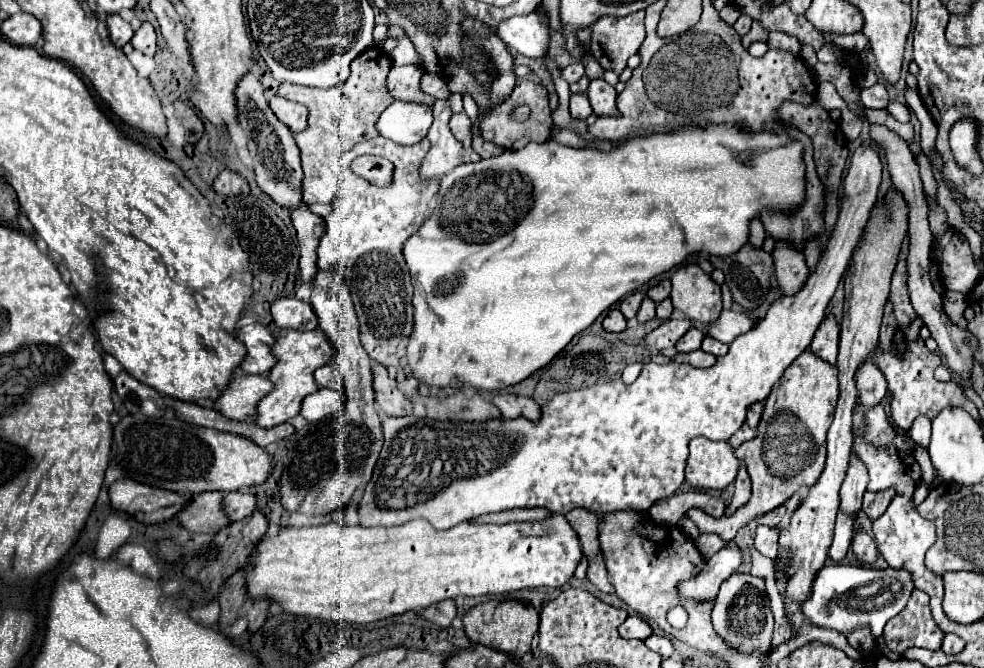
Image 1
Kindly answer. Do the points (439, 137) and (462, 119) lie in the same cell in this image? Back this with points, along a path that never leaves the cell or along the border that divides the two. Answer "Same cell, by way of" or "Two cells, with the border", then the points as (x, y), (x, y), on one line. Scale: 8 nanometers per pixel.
Two cells, with the border (453, 114), (452, 118), (450, 119), (449, 126), (451, 127), (454, 137), (460, 143), (462, 143), (464, 149), (467, 152)

